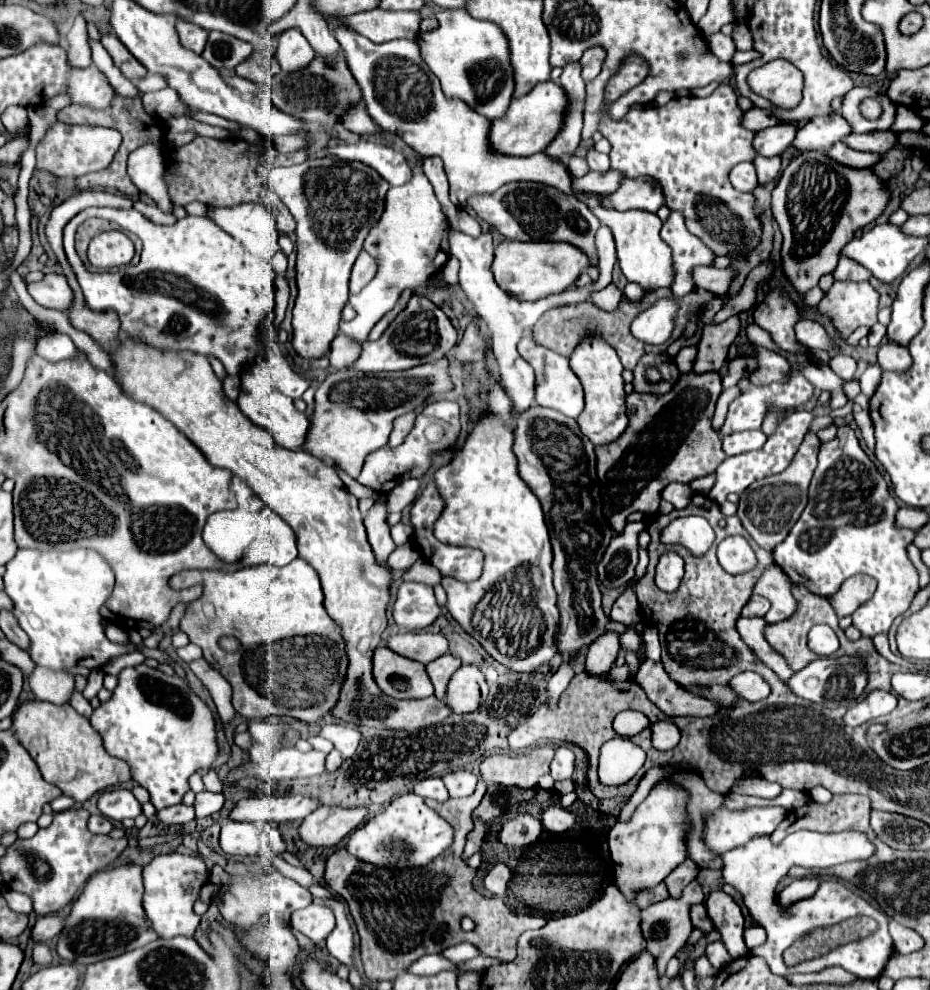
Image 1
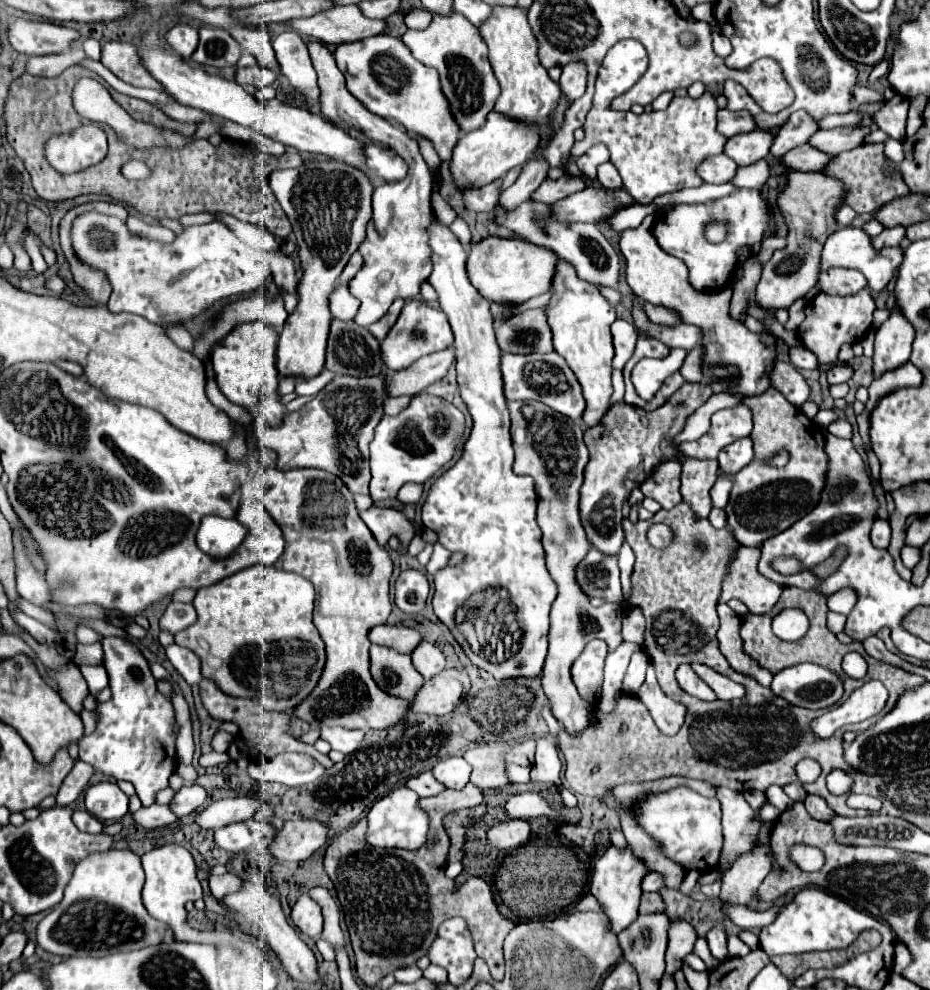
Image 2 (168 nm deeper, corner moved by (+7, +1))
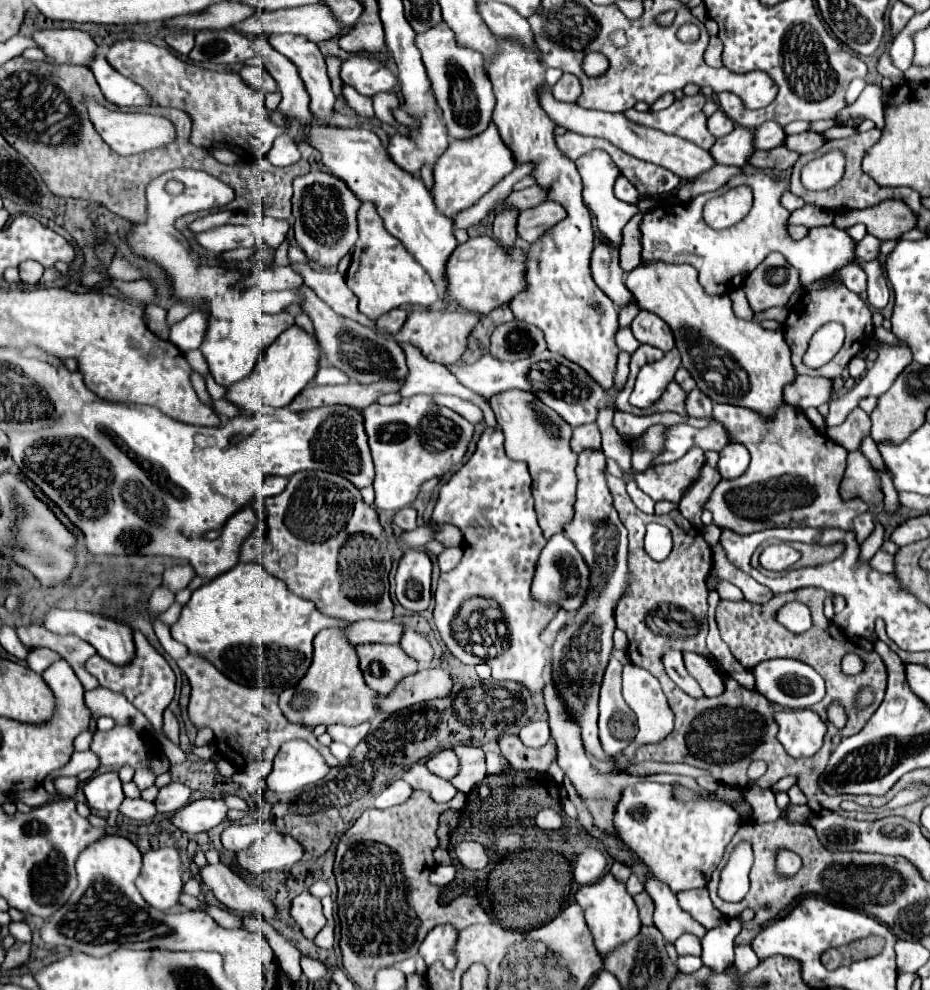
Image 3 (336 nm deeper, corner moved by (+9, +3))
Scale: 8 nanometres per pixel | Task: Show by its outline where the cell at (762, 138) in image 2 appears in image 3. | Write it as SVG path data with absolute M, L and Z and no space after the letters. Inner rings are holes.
M735 128L731 134L717 138L709 154L717 164L725 166L745 166L749 152L753 152L753 132L745 128Z

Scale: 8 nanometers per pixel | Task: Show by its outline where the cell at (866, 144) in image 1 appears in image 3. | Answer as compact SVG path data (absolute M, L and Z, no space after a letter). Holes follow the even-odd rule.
M801 132L801 134L793 134L793 136L785 136L785 140L783 140L783 146L797 154L815 152L823 144L825 144L825 138L815 132Z

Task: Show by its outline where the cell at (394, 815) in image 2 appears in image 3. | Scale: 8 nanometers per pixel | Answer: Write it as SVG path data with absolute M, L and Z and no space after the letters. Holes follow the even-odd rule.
M395 780L393 784L389 784L375 800L377 808L391 808L397 804L403 804L409 796L411 796L413 788L405 782L405 780Z

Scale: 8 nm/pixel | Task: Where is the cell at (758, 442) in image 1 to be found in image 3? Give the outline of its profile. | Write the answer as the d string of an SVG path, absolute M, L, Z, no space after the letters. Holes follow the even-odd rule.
M727 444L719 452L719 464L717 470L723 478L737 478L741 476L749 466L749 452L741 444Z

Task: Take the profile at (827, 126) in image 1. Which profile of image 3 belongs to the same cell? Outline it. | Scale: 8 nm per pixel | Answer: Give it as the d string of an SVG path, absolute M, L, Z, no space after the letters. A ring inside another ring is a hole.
M765 122L761 124L755 132L753 132L753 148L755 150L771 150L783 144L785 132L779 124L773 122Z

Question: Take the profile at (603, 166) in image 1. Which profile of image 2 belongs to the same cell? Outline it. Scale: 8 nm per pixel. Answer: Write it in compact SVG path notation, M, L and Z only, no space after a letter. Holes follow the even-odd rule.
M605 162L597 168L597 182L601 186L607 186L607 188L619 188L621 186L621 178L619 178L615 166L611 166L611 162Z

